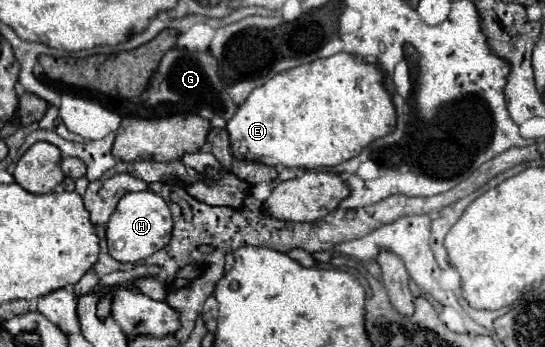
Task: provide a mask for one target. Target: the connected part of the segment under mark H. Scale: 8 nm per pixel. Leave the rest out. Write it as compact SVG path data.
M138 191L126 193L120 201L116 211L112 213L108 227L106 227L106 243L108 253L116 261L122 263L138 263L144 257L160 251L172 231L172 215L168 203L154 191Z

